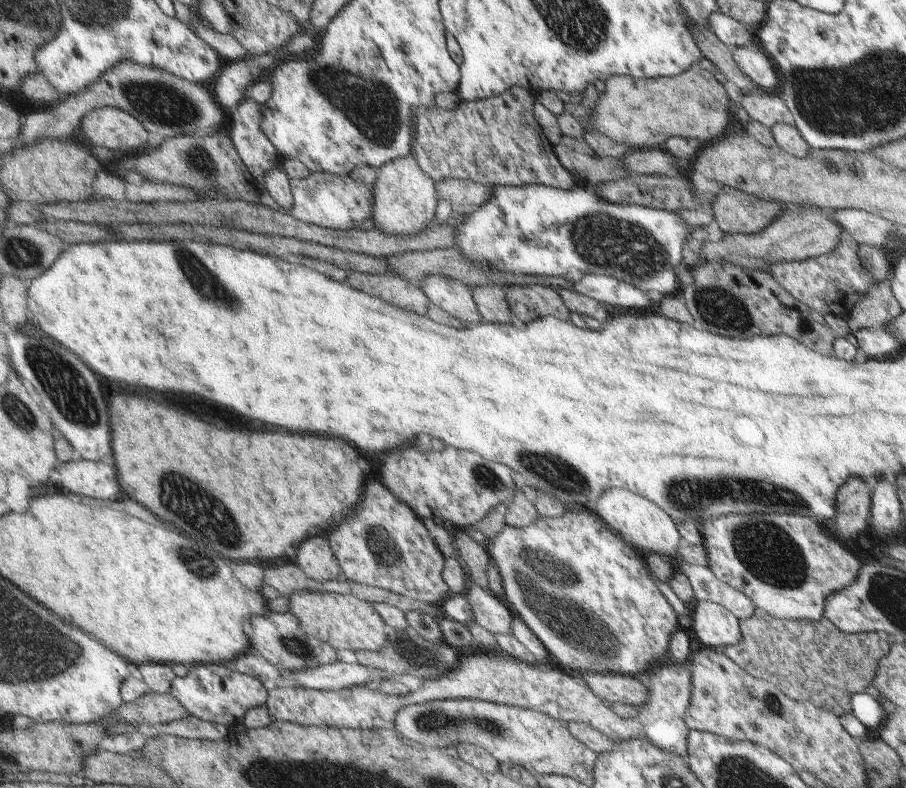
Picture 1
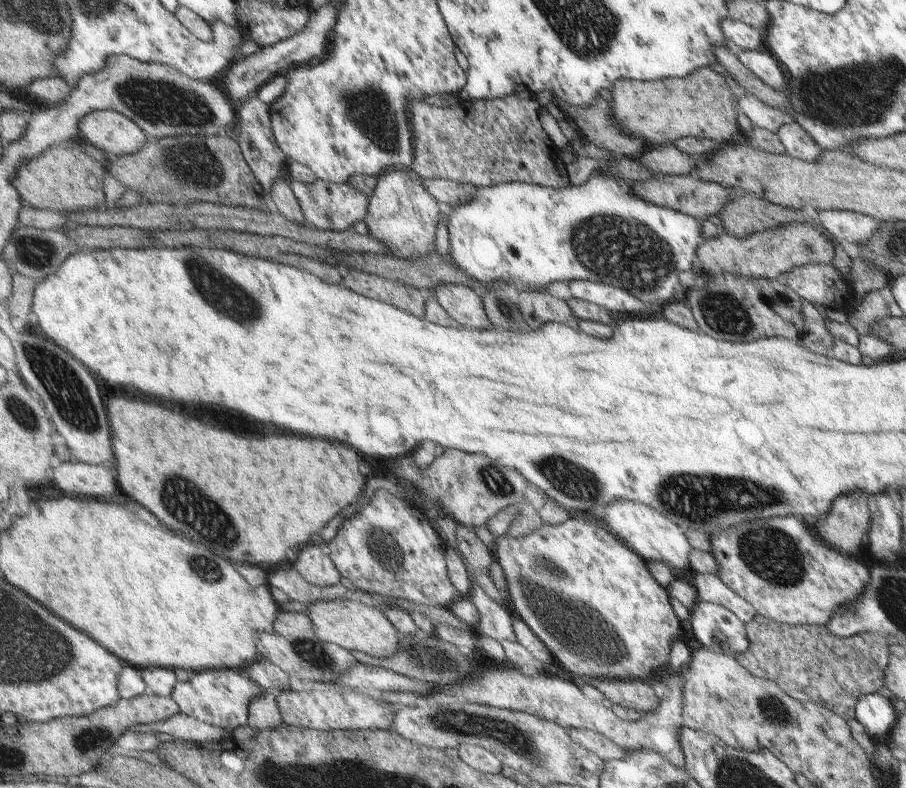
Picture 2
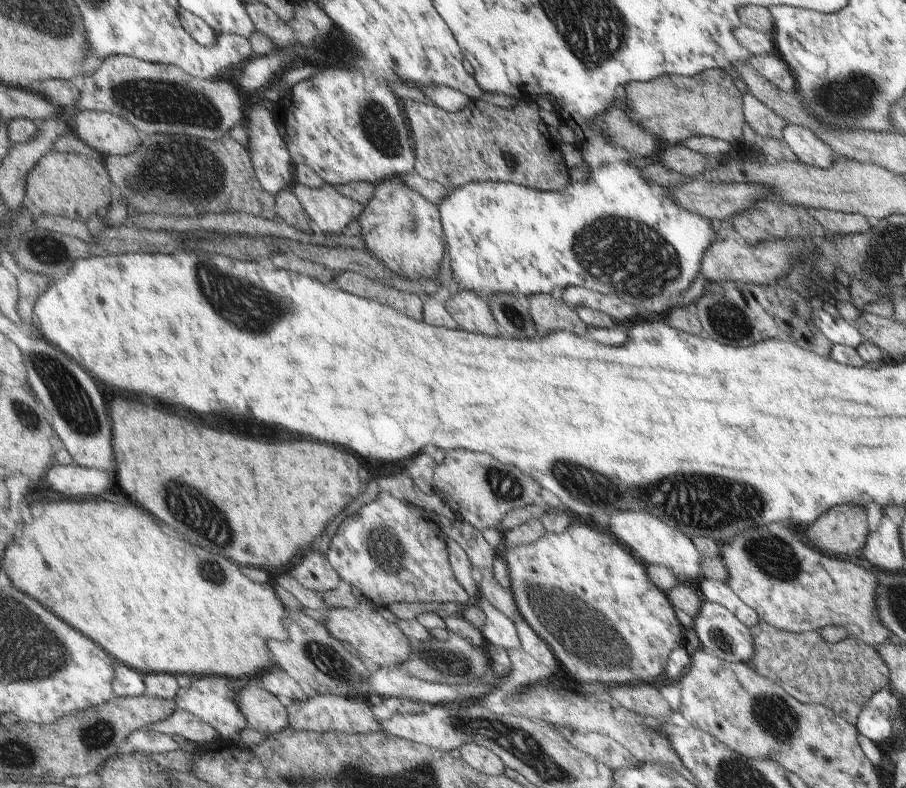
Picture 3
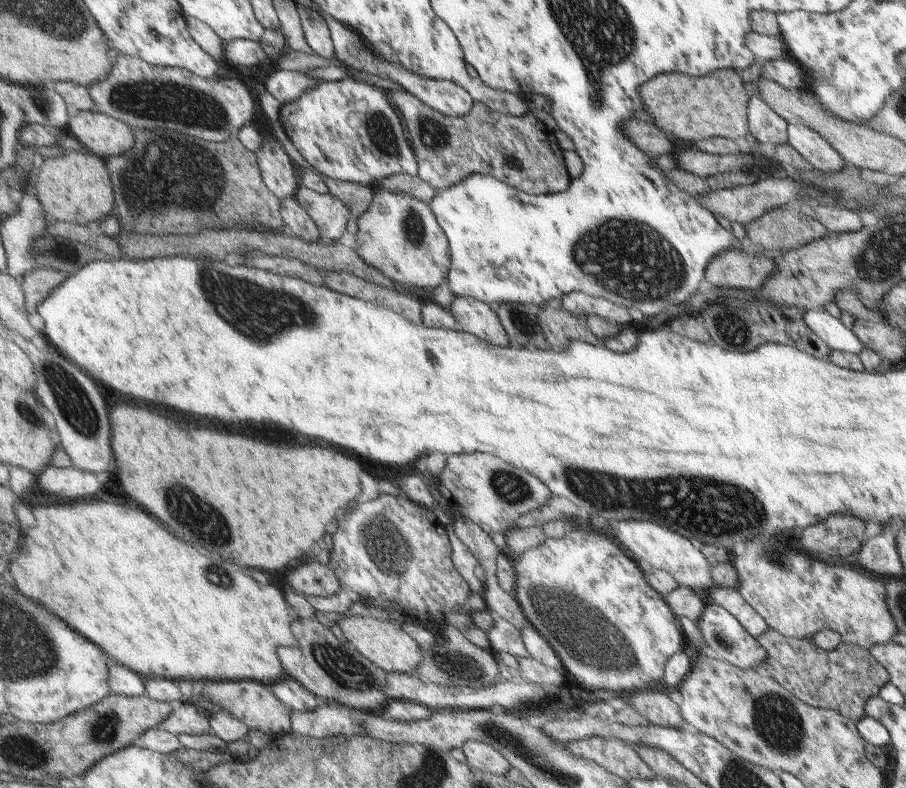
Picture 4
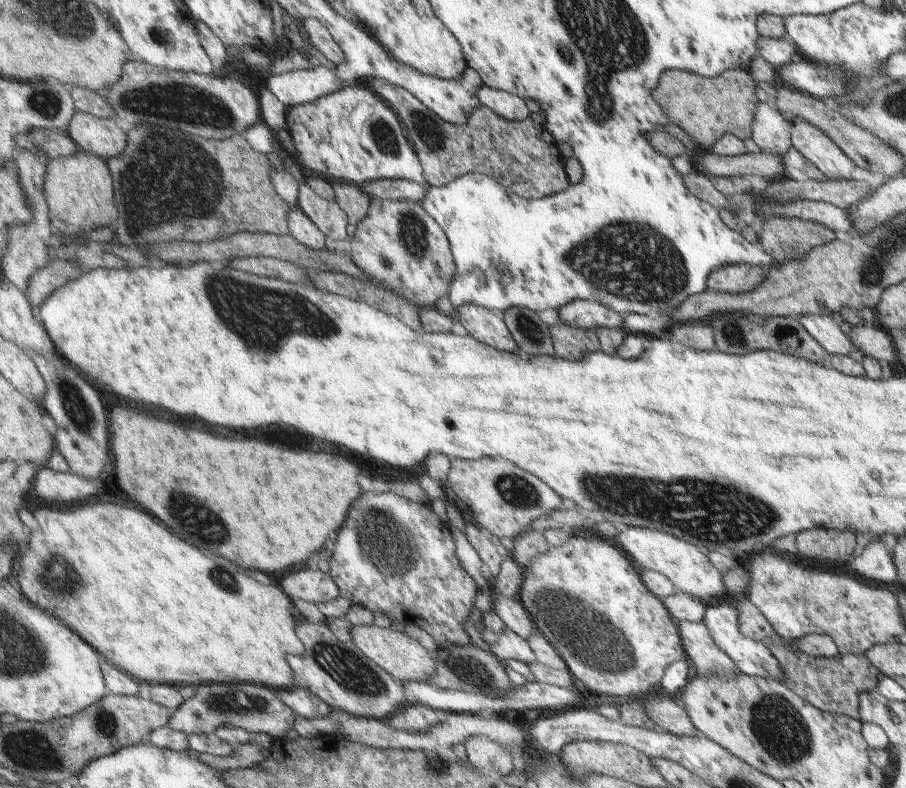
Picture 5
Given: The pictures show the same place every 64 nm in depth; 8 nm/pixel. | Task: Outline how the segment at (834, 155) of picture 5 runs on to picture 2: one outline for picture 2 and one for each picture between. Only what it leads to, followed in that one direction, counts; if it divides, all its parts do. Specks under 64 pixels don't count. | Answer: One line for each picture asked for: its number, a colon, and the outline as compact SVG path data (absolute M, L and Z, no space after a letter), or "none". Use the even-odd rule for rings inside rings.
2: M781 124L775 130L775 136L779 138L785 154L791 158L813 162L819 156L819 152L823 152L811 142L811 138L797 124Z
3: M787 124L781 130L781 140L787 144L787 148L793 152L793 156L815 168L825 168L831 164L833 152L829 146L825 146L809 128L799 126L799 124Z
4: M789 124L785 130L787 144L813 168L823 174L835 174L845 162L839 158L833 148L819 138L811 128L801 126L801 124Z

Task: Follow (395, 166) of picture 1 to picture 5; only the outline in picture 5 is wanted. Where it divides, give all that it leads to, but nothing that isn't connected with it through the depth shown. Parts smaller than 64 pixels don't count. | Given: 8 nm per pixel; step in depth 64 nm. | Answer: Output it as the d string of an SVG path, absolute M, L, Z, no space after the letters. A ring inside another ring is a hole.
M371 198L367 214L357 222L357 230L351 240L351 260L373 280L379 282L381 288L413 302L417 308L435 306L435 300L451 288L451 278L455 276L455 262L451 256L451 244L447 244L447 234L439 224L427 214L423 204L411 200L397 198Z

